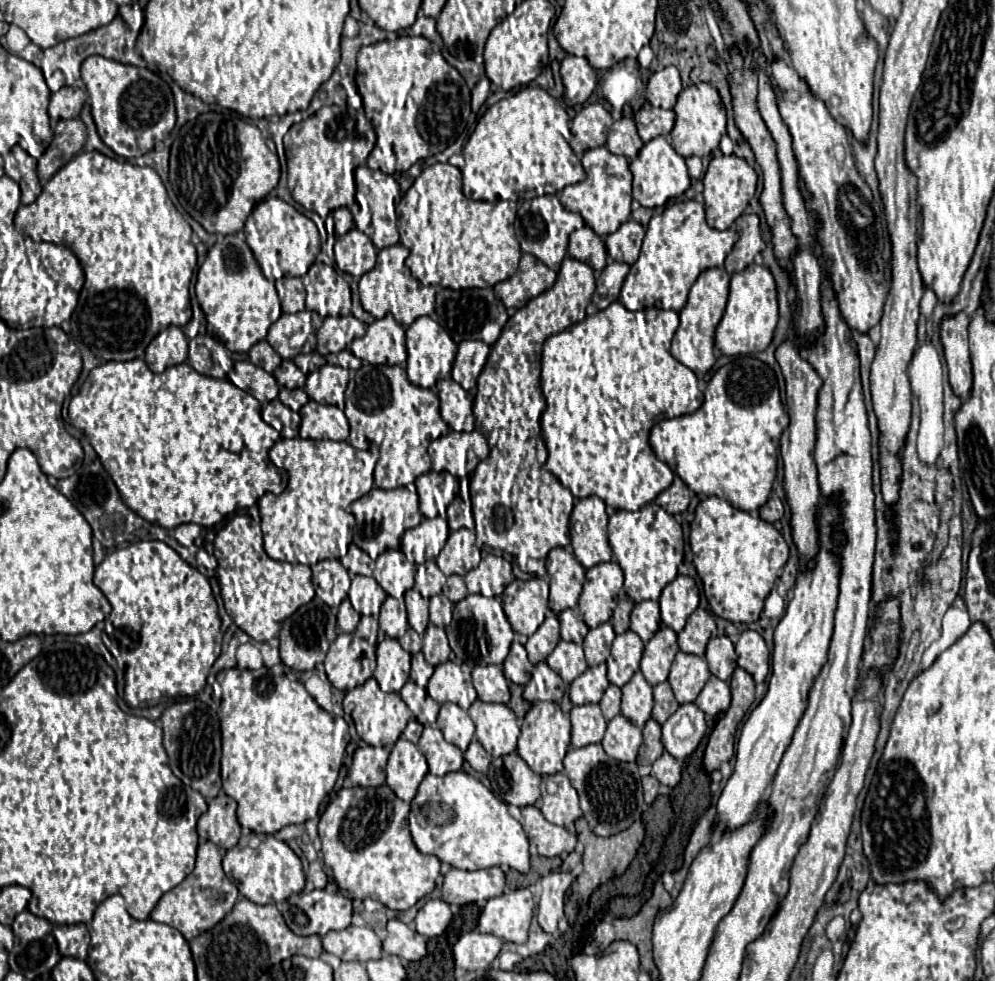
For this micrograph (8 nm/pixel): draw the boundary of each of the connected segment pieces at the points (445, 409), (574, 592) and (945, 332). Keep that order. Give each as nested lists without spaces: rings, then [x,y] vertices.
[[[440,379],[436,383],[440,397],[440,413],[450,429],[457,432],[471,432],[475,429],[472,415],[473,401],[467,391],[462,389],[454,379]]]
[[[556,547],[548,553],[546,569],[550,583],[550,609],[558,613],[576,607],[586,569],[576,561],[574,555],[564,551],[562,547]]]
[[[958,313],[940,321],[940,341],[944,347],[944,359],[948,365],[948,377],[954,393],[966,399],[972,385],[972,363],[968,349],[968,317]]]

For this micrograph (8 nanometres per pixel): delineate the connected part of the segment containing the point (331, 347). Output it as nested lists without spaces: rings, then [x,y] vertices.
[[[326,317],[322,327],[316,333],[316,351],[323,356],[330,353],[340,353],[346,345],[362,337],[366,331],[364,323],[360,323],[356,317]]]

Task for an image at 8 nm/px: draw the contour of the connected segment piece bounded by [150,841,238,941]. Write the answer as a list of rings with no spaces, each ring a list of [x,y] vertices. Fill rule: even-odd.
[[[204,841],[198,845],[194,871],[180,885],[162,895],[162,899],[150,913],[150,919],[178,929],[186,941],[192,941],[196,935],[212,929],[220,919],[224,919],[232,911],[236,899],[238,899],[238,889],[222,871],[220,849],[214,843]]]

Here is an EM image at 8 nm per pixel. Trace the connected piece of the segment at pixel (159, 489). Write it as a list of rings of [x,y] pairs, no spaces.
[[[132,359],[132,361],[108,361],[100,367],[94,367],[88,375],[88,379],[84,381],[84,385],[80,387],[78,395],[72,397],[70,407],[68,407],[68,417],[70,417],[70,425],[84,431],[86,437],[90,439],[90,445],[94,447],[94,451],[98,453],[104,469],[110,473],[110,477],[114,479],[122,501],[134,511],[138,513],[142,519],[160,525],[164,529],[174,529],[182,523],[196,523],[200,527],[212,527],[216,523],[220,523],[224,517],[232,515],[236,509],[244,509],[244,507],[252,507],[264,493],[282,493],[282,475],[278,471],[278,467],[270,461],[268,451],[270,447],[280,439],[280,433],[270,427],[268,423],[264,423],[262,415],[260,415],[260,403],[246,391],[240,391],[232,381],[228,379],[214,379],[208,375],[202,375],[198,371],[194,371],[188,363],[180,363],[174,367],[168,367],[162,375],[156,375],[148,369],[148,365],[142,359]]]

